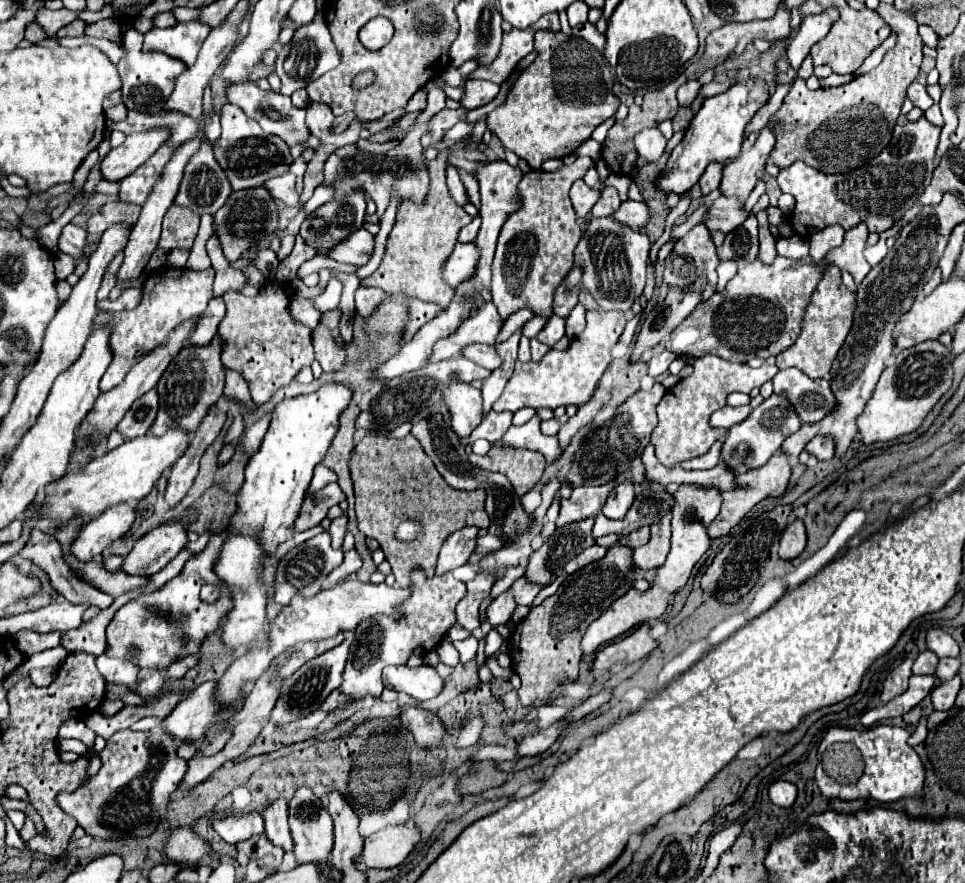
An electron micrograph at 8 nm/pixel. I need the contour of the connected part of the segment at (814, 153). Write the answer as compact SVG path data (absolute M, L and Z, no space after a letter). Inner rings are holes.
M881 3L879 15L897 33L897 45L885 53L879 67L837 89L827 87L811 91L803 79L793 81L791 93L771 117L771 121L779 123L777 143L771 151L775 165L789 167L793 161L801 159L821 173L839 173L875 159L887 147L901 113L907 85L913 83L919 73L923 41L917 33L917 21L909 13Z

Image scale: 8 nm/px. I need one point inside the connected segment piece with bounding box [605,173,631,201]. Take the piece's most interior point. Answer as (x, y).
(619, 182)

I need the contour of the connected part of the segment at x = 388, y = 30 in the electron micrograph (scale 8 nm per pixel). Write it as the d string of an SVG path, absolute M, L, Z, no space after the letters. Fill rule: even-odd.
M375 17L361 29L359 39L367 49L381 49L391 41L393 33L395 33L395 27L391 25L389 19Z

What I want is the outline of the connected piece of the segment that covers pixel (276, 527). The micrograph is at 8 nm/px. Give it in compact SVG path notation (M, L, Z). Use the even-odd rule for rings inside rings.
M325 383L315 393L283 399L277 417L265 435L261 449L245 467L245 483L237 495L237 513L231 519L231 531L255 533L267 553L293 537L297 509L311 483L313 469L323 461L333 437L339 431L339 415L351 403L353 389L347 383Z

